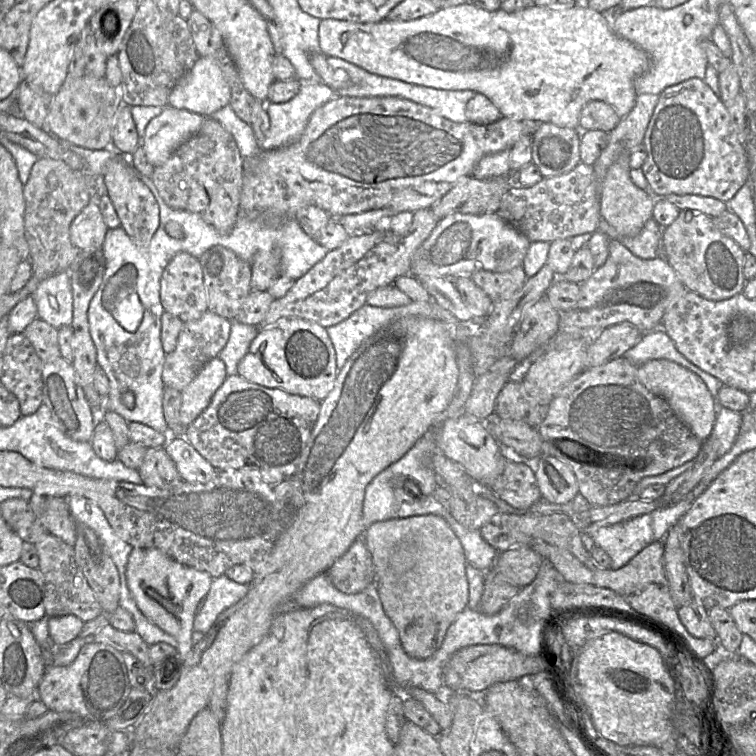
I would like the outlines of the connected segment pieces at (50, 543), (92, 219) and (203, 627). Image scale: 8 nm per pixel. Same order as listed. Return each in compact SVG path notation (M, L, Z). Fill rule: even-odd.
M49 533L34 545L39 556L37 568L44 576L44 606L47 616L76 615L83 622L99 616L101 614L100 605L94 591L76 563L74 547Z
M92 200L73 220L70 240L81 251L91 251L103 246L107 224L97 203Z
M225 574L215 577L204 601L196 608L193 621L195 633L206 634L218 616L240 601L248 592L249 584L239 584Z

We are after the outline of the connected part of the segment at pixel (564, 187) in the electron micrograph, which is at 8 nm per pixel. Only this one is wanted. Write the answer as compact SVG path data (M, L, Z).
M579 162L570 172L542 178L531 187L520 187L516 183L502 197L496 214L508 225L526 236L530 242L551 243L558 239L570 239L581 234L593 234L598 230L601 219L598 198L598 182L592 165Z

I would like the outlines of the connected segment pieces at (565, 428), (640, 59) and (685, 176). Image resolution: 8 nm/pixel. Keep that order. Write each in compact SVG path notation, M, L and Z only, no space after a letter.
M623 356L585 369L573 378L548 405L536 430L542 438L539 458L552 456L569 465L577 479L579 493L593 507L628 500L642 478L663 474L694 460L702 446L702 441L678 418L668 402L641 383L638 366Z
M579 2L579 4L572 7L564 5L549 7L534 4L513 13L507 13L501 9L486 11L471 3L464 3L438 9L432 15L410 21L383 19L373 23L354 23L336 19L324 19L321 20L318 36L321 53L326 57L338 57L372 74L436 89L472 90L485 95L499 109L502 117L535 123L552 123L560 127L573 129L579 129L581 110L586 103L592 100L606 102L614 108L621 119L629 114L637 98L634 86L635 79L645 73L650 67L650 58L644 50L629 40L617 35L613 31L611 21L605 16L605 13L600 13L589 8L584 2Z
M691 78L661 92L642 144L647 156L641 170L656 197L695 194L725 203L749 180L749 162L741 135L735 130L726 106L702 79Z

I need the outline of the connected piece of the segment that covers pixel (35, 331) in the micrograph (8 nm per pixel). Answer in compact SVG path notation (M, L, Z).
M35 318L23 331L33 345L41 360L51 362L61 356L58 334L59 329L51 326L40 318Z

